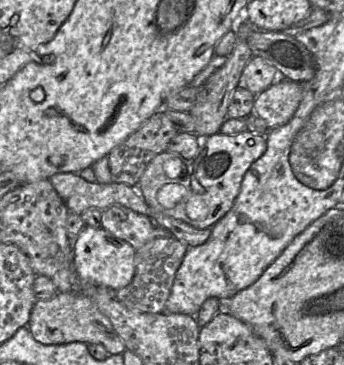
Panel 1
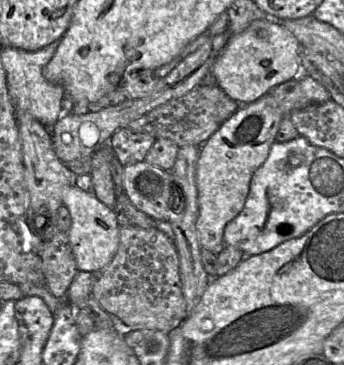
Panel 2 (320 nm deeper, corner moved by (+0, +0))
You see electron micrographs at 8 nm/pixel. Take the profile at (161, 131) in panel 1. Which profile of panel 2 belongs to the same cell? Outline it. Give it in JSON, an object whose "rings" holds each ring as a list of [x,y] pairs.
{"rings":[[[122,127],[113,133],[108,145],[123,167],[142,162],[156,138],[148,133],[132,132]]]}

